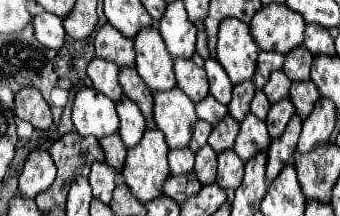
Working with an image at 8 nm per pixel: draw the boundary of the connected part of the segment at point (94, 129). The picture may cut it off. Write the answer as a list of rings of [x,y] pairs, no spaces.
[[[81,87],[73,101],[73,125],[83,137],[105,137],[119,129],[119,117],[115,103],[107,95],[95,91],[93,87]]]

